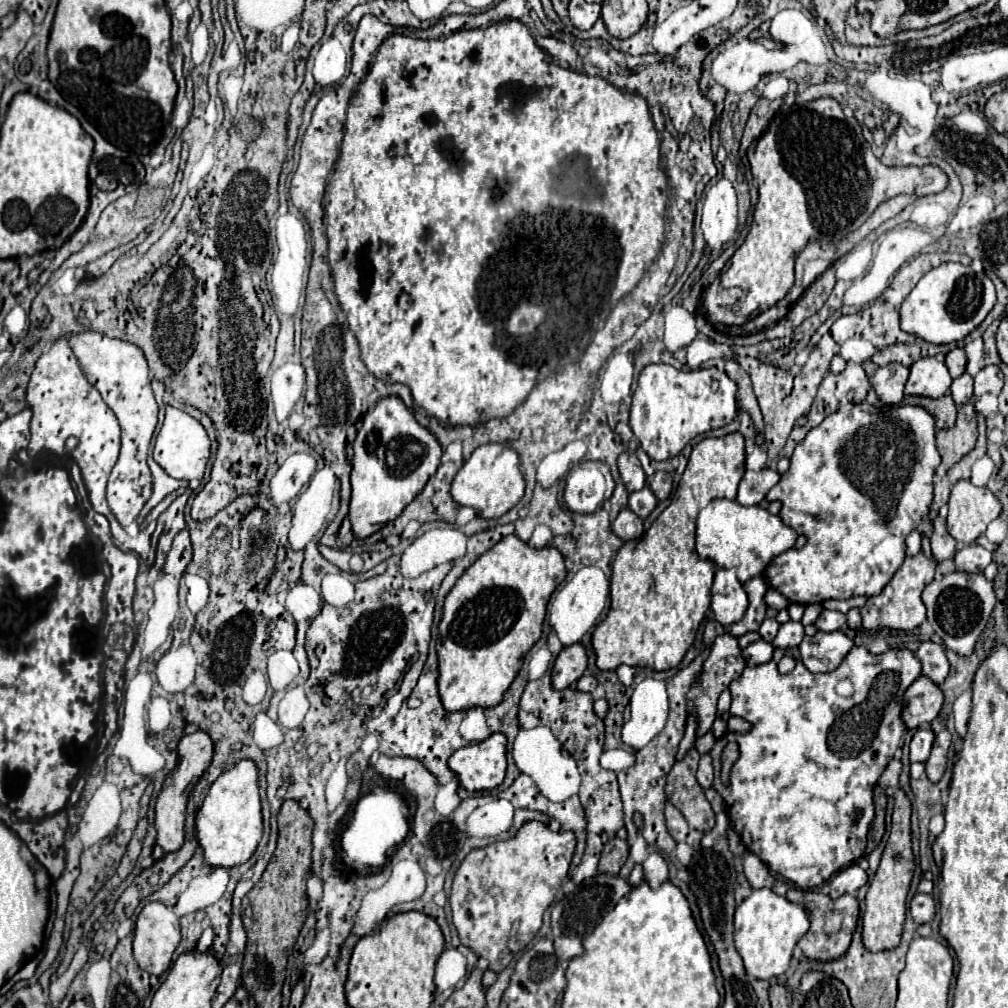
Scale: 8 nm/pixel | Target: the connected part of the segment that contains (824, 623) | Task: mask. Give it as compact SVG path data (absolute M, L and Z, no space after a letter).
M824 610L814 626L822 632L834 632L834 630L844 630L846 628L846 616L842 612L836 612L836 610Z

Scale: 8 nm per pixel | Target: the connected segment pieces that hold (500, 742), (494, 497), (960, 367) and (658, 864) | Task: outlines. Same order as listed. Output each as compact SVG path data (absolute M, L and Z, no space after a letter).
M496 732L484 742L458 748L448 758L448 768L468 792L500 786L506 774L506 736Z
M506 444L478 446L454 476L450 496L458 506L474 508L480 518L500 518L524 496L524 476L518 454Z
M962 348L950 350L950 352L946 354L946 366L948 366L952 378L962 376L964 370L966 370L966 356L964 356L964 350L962 350Z
M656 852L650 854L650 856L644 860L642 868L644 868L644 878L646 878L646 882L648 882L652 888L658 888L662 882L668 880L668 866L666 866L664 858L662 858L660 854L656 854Z

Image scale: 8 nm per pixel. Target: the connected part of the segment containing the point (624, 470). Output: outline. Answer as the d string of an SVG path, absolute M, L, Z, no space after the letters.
M622 452L618 456L618 470L620 470L620 478L626 486L628 492L636 492L640 488L644 488L646 484L646 474L640 466L640 460L636 458L636 454L630 452Z

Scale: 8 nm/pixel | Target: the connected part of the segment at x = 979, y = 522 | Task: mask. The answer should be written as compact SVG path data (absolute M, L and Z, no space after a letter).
M970 480L954 484L948 506L948 532L964 544L972 544L984 534L1002 510L1000 500L988 488L978 488Z

